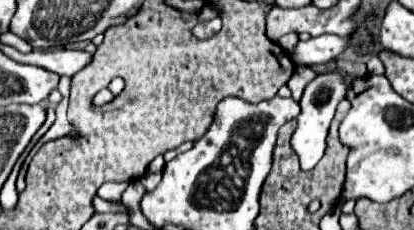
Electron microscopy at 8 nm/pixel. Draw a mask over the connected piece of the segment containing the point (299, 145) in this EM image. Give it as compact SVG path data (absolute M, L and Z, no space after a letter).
M325 72L325 74L319 74L303 92L303 98L301 98L301 114L297 118L297 130L291 138L291 144L293 144L293 150L295 154L299 156L299 162L301 162L301 168L304 171L313 169L316 164L321 160L327 147L326 138L328 135L331 121L333 120L333 114L335 114L335 108L337 104L343 100L345 96L345 86L341 82L341 74L339 72Z

